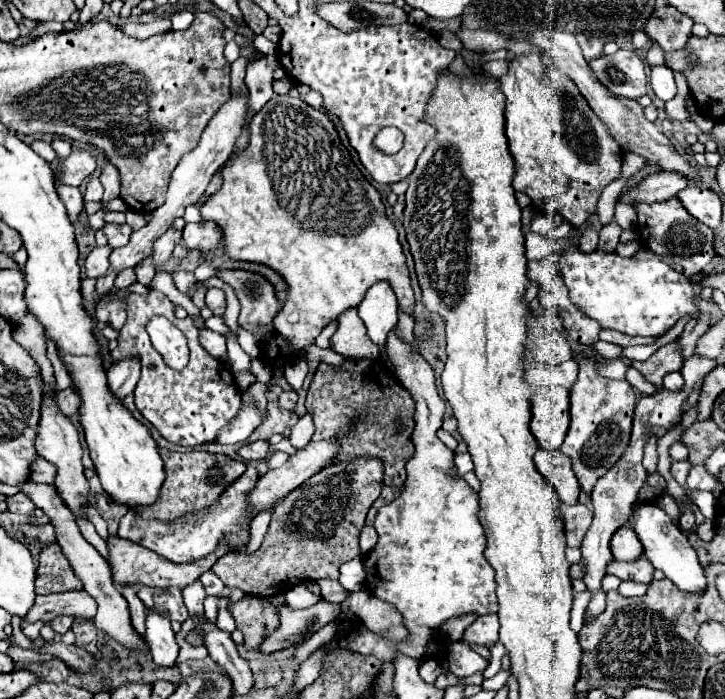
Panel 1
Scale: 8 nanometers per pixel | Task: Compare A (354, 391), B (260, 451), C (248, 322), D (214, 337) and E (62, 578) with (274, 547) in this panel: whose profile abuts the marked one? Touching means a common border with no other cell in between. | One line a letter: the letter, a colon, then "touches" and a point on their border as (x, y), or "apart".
A: touches (363, 458)
B: apart
C: apart
D: apart
E: apart

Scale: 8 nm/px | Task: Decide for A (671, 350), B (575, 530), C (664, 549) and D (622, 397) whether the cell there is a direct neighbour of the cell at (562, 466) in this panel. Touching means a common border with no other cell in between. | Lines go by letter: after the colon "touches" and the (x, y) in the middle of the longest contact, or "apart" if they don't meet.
A: apart
B: touches (569, 504)
C: apart
D: touches (571, 468)

